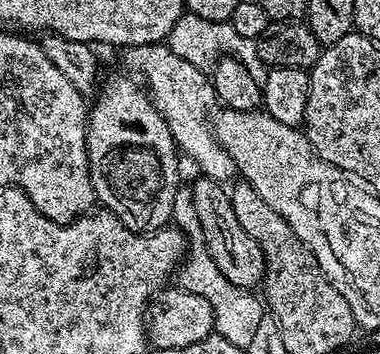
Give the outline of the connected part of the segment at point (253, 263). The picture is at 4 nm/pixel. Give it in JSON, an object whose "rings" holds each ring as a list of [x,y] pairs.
{"rings":[[[203,175],[197,178],[190,186],[193,191],[195,212],[198,214],[210,257],[230,283],[240,288],[255,290],[264,280],[264,252],[259,240],[255,236],[251,237],[244,226],[247,224],[241,217],[234,215],[234,203],[229,190],[219,181],[212,181]]]}

